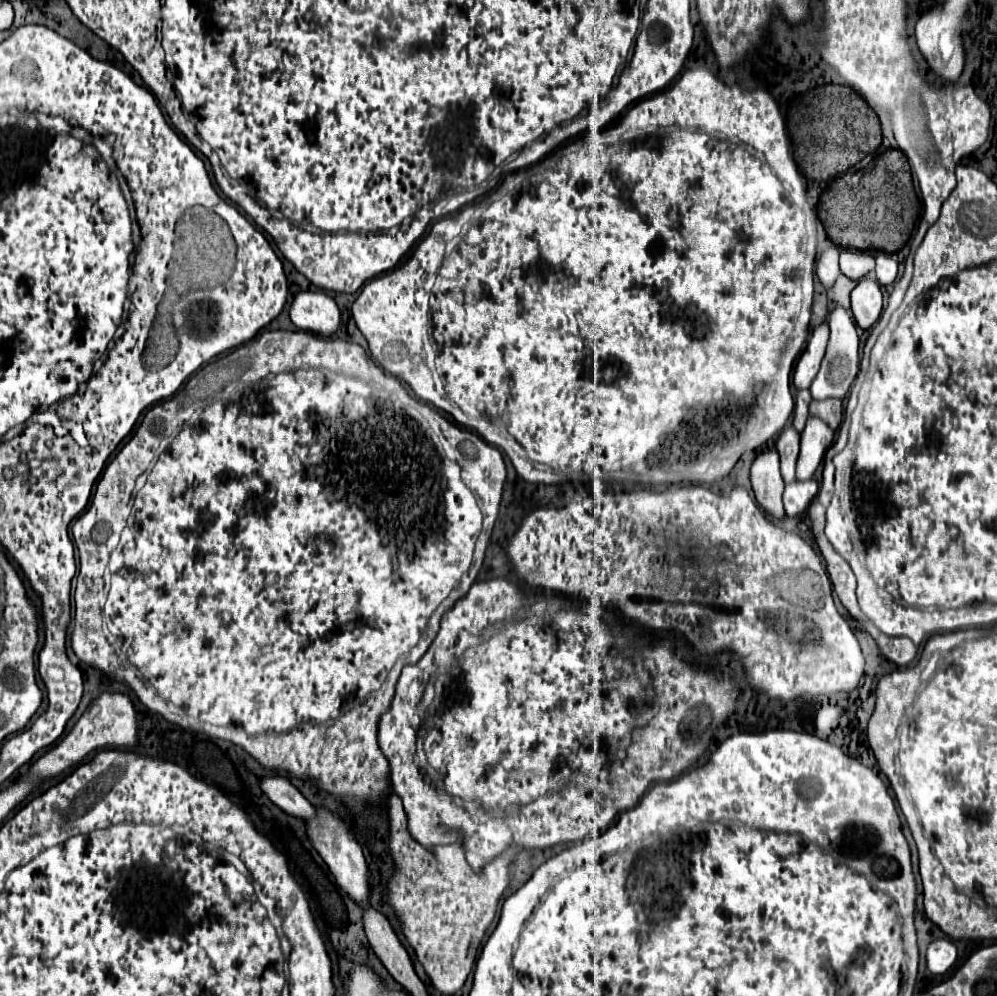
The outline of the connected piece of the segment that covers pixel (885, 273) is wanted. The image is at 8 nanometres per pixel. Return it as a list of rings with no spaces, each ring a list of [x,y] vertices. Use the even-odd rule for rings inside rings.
[[[879,254],[877,256],[877,268],[875,268],[877,280],[881,286],[889,286],[893,284],[895,276],[897,276],[897,262],[889,256],[889,254]]]

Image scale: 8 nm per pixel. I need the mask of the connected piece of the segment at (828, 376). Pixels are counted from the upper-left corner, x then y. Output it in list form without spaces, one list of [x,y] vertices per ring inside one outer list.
[[[837,306],[829,314],[827,324],[831,328],[831,338],[829,338],[829,346],[827,346],[827,354],[823,358],[821,370],[811,384],[811,396],[813,396],[813,400],[825,400],[825,398],[843,400],[847,396],[853,380],[857,378],[857,372],[859,372],[859,352],[857,352],[859,350],[859,336],[857,336],[853,318],[841,306]]]

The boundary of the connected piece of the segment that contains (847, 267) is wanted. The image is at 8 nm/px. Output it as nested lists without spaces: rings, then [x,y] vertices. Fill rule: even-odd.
[[[843,248],[841,250],[841,272],[851,280],[865,278],[875,268],[875,258],[867,252]]]

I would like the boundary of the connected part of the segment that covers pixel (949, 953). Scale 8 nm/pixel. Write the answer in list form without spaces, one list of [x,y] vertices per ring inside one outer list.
[[[941,938],[927,948],[927,966],[933,974],[945,974],[957,960],[957,948],[951,938]]]

